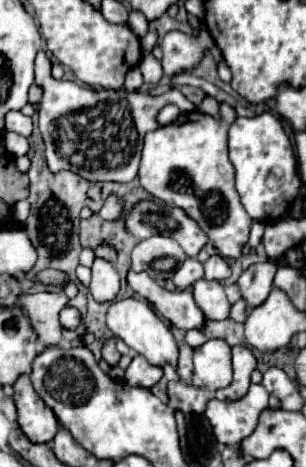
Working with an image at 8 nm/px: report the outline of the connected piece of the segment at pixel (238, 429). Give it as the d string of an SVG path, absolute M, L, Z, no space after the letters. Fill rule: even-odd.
M263 384L249 386L249 402L245 400L209 400L205 416L213 426L217 442L225 446L237 446L247 438L259 420L259 414L267 408L269 392Z

